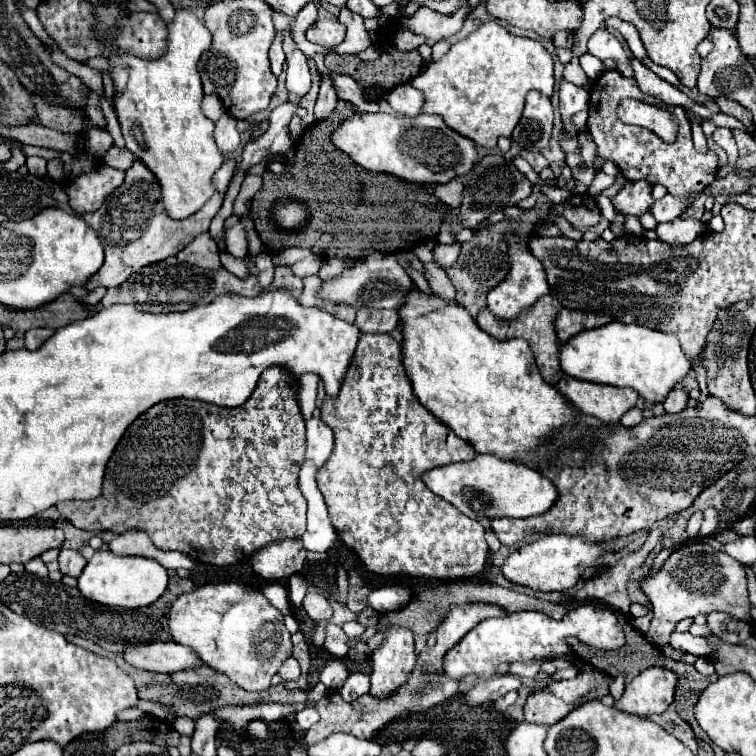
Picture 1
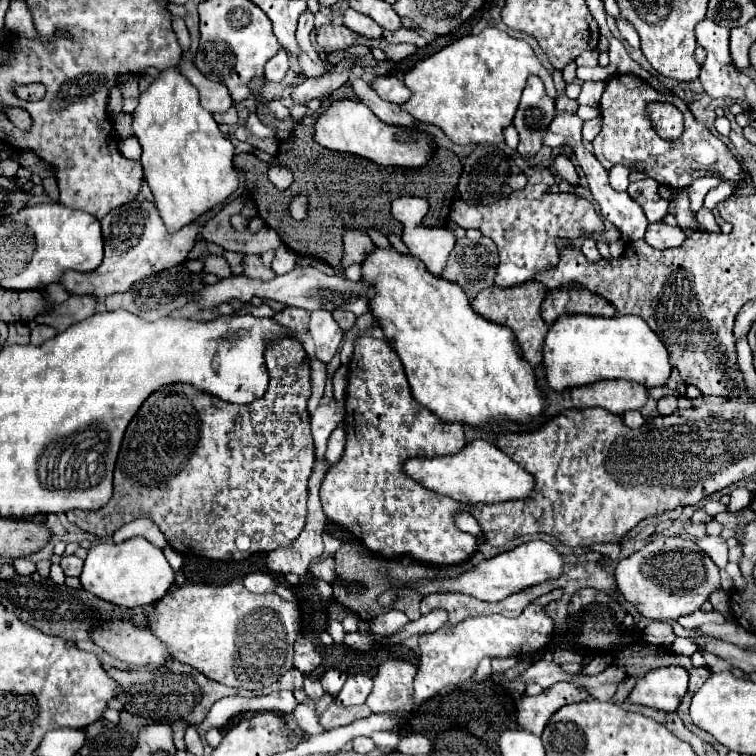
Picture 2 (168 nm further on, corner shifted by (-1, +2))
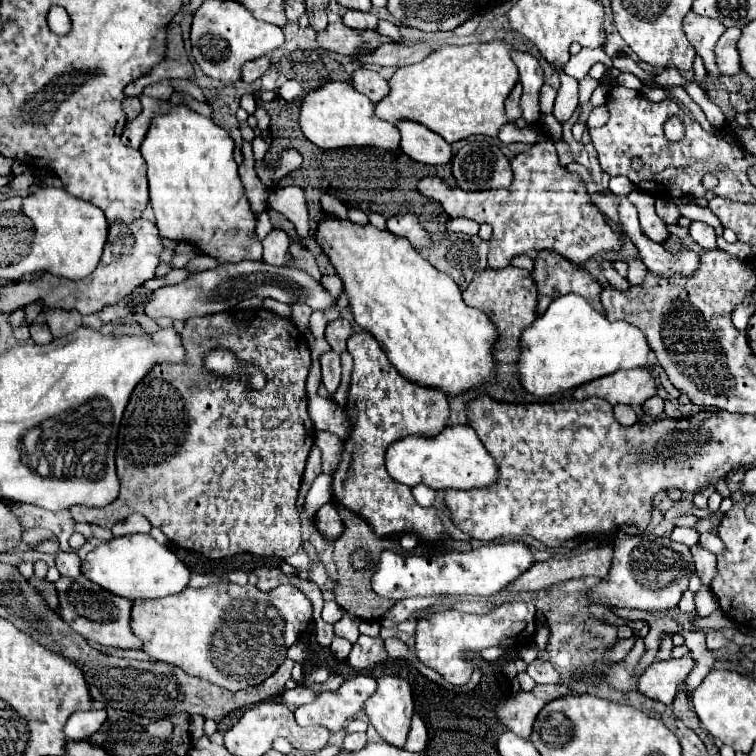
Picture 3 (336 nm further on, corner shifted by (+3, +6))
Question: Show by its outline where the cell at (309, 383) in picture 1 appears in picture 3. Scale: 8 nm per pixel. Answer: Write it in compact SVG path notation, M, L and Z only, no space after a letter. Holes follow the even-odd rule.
M313 361L307 377L307 395L317 395L319 385L321 385L321 367L319 367L319 361Z

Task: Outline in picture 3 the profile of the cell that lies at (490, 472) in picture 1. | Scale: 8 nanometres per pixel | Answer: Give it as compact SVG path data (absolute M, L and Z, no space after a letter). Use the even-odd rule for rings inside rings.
M449 425L439 435L411 435L391 443L385 455L385 467L389 475L409 487L423 485L431 489L471 489L485 487L497 481L497 463L483 447L481 439L467 425Z

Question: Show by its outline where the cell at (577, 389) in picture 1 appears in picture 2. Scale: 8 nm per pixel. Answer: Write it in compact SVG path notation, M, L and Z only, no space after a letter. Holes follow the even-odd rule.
M597 381L573 387L571 401L577 409L601 407L613 415L623 415L647 403L647 387L631 381Z

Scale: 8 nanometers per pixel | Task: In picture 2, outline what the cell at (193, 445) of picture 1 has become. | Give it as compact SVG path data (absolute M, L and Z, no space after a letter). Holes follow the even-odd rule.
M279 337L279 339L269 343L269 347L265 351L265 361L267 361L267 369L269 369L269 387L261 399L247 403L247 405L233 405L233 403L221 401L213 395L207 395L207 393L203 393L191 385L183 385L183 383L167 385L167 387L161 387L159 391L155 391L141 405L141 409L137 411L137 415L133 417L133 421L129 423L127 431L125 431L119 459L117 459L117 467L115 467L111 501L97 511L71 509L71 511L67 511L67 519L83 531L89 531L97 537L103 537L103 535L107 537L107 535L113 535L115 529L119 529L121 525L125 525L133 519L149 517L153 523L157 523L157 527L163 531L167 543L175 551L199 555L199 557L207 557L207 559L217 559L217 561L244 560L253 553L269 553L269 551L283 547L283 545L289 545L293 539L297 539L299 533L303 531L305 519L307 519L307 481L309 481L309 475L311 475L311 469L315 463L313 439L311 439L311 429L309 429L309 413L307 413L307 399L311 395L309 359L307 359L303 347L295 339Z

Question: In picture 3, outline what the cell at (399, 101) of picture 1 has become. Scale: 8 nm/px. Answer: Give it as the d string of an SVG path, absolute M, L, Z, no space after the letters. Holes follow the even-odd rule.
M357 69L355 77L351 75L351 85L355 87L355 91L367 95L373 103L381 101L389 93L389 83L379 73L369 69Z

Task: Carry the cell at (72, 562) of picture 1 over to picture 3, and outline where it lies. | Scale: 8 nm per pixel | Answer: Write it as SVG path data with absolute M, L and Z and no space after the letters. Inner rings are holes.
M59 551L55 567L59 569L61 575L67 575L67 577L79 577L81 575L81 559L77 553Z

